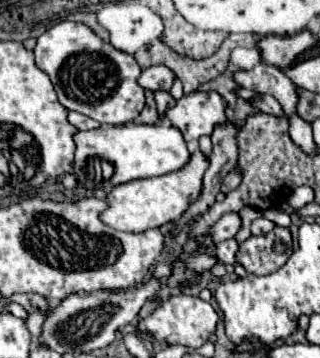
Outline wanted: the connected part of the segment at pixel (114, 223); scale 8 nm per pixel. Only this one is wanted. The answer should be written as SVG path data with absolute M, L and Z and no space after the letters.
M196 151L192 153L190 163L182 167L182 171L172 171L160 177L150 177L150 179L136 179L134 183L124 183L114 187L108 195L108 207L100 213L100 219L118 231L130 231L130 233L142 233L152 227L164 227L178 219L186 207L198 199L202 191L202 175L206 171L206 157Z

